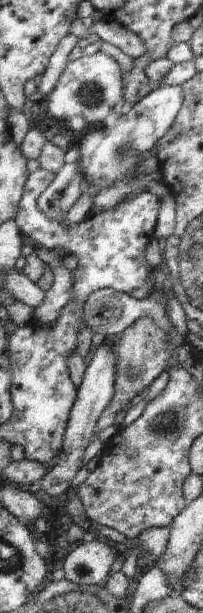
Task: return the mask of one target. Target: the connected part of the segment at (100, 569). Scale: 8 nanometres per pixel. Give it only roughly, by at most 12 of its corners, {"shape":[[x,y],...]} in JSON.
{"shape":[[92,538],[73,546],[64,578],[103,583],[117,553]]}

